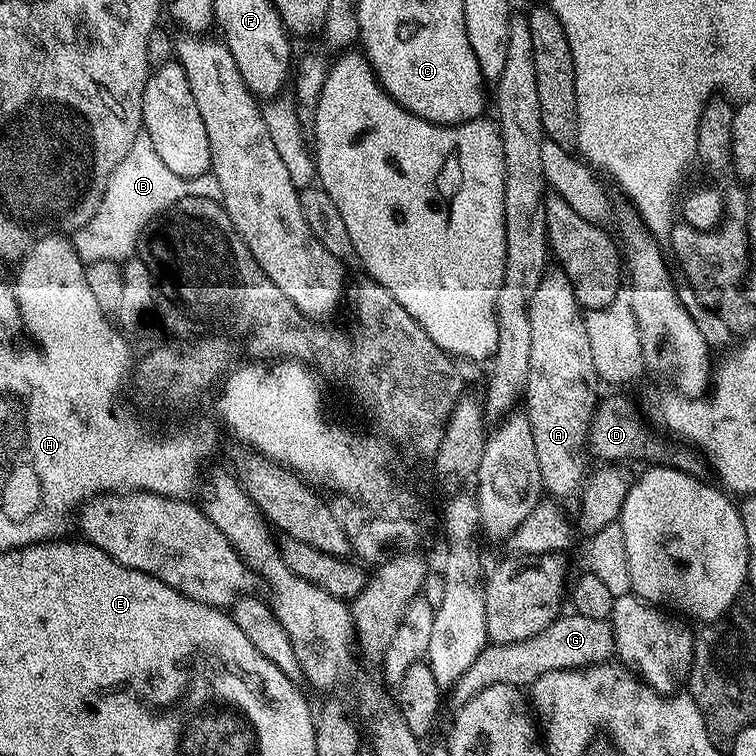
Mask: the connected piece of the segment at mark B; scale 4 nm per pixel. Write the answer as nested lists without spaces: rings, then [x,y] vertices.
[[[141,130],[138,138],[134,138],[134,146],[130,146],[130,154],[126,154],[126,158],[122,158],[122,162],[118,162],[114,174],[110,174],[110,182],[106,182],[106,194],[102,194],[102,202],[98,206],[94,218],[90,218],[90,222],[86,222],[86,226],[75,233],[76,253],[80,255],[85,265],[102,262],[103,260],[124,262],[129,257],[135,257],[138,252],[140,236],[144,233],[144,228],[149,222],[163,217],[165,215],[163,212],[167,208],[168,211],[175,209],[176,203],[184,200],[187,196],[219,201],[220,187],[218,186],[218,178],[211,174],[190,178],[189,180],[178,178],[178,174],[173,174],[164,165],[162,158],[158,158],[158,150],[154,150],[154,142],[150,142],[148,133]]]

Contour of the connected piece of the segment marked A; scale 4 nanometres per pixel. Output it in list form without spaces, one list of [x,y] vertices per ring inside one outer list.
[[[552,266],[547,269],[530,301],[529,318],[530,366],[522,408],[532,423],[544,492],[560,502],[575,501],[586,479],[584,452],[598,403],[598,381],[594,358],[590,354],[590,334],[584,325],[585,313],[576,301],[572,283],[563,268]]]

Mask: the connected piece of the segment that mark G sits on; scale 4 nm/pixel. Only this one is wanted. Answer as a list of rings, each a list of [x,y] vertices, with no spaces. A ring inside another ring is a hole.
[[[561,614],[550,622],[550,626],[534,634],[534,638],[510,644],[489,643],[450,689],[453,705],[459,706],[470,702],[470,698],[482,694],[482,690],[490,686],[509,684],[524,690],[542,674],[567,668],[590,668],[593,664],[611,661],[615,650],[614,630],[608,620]]]

